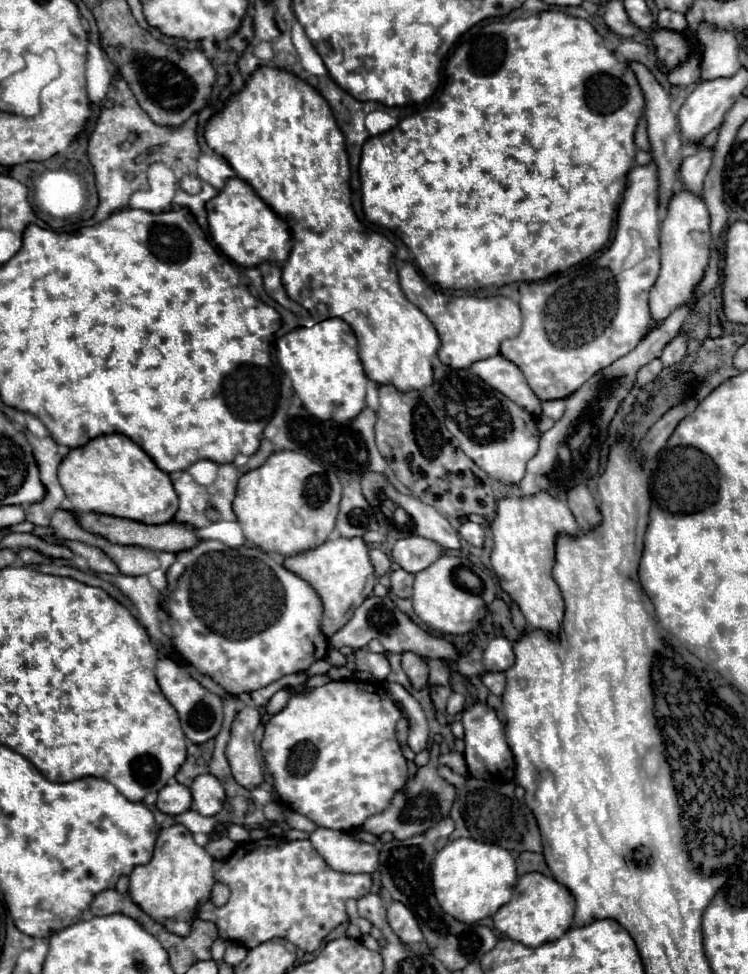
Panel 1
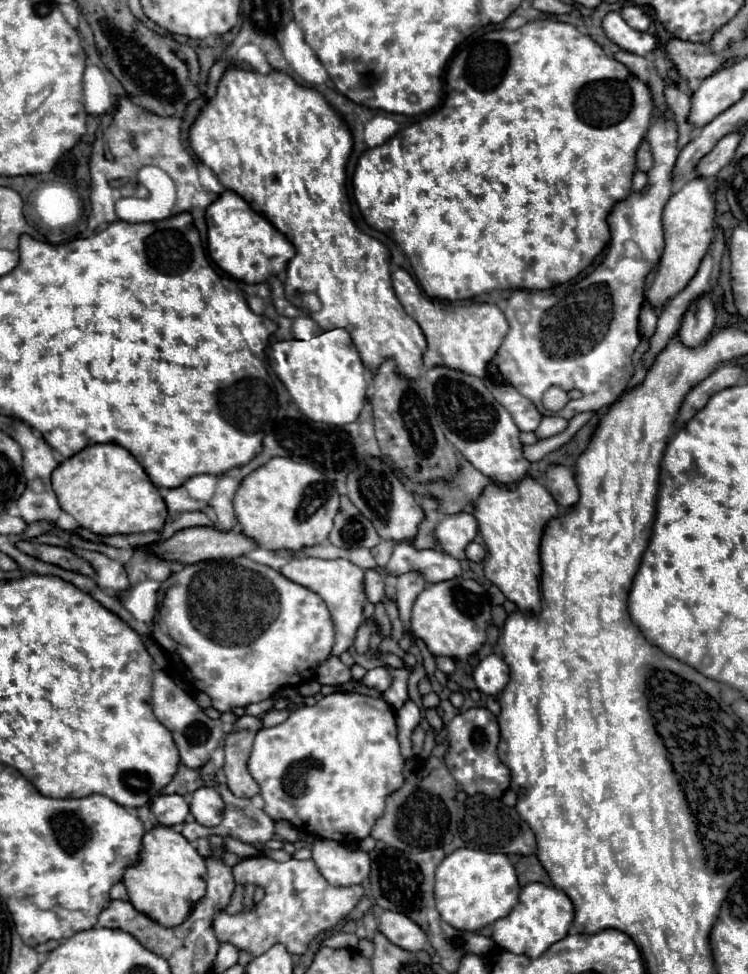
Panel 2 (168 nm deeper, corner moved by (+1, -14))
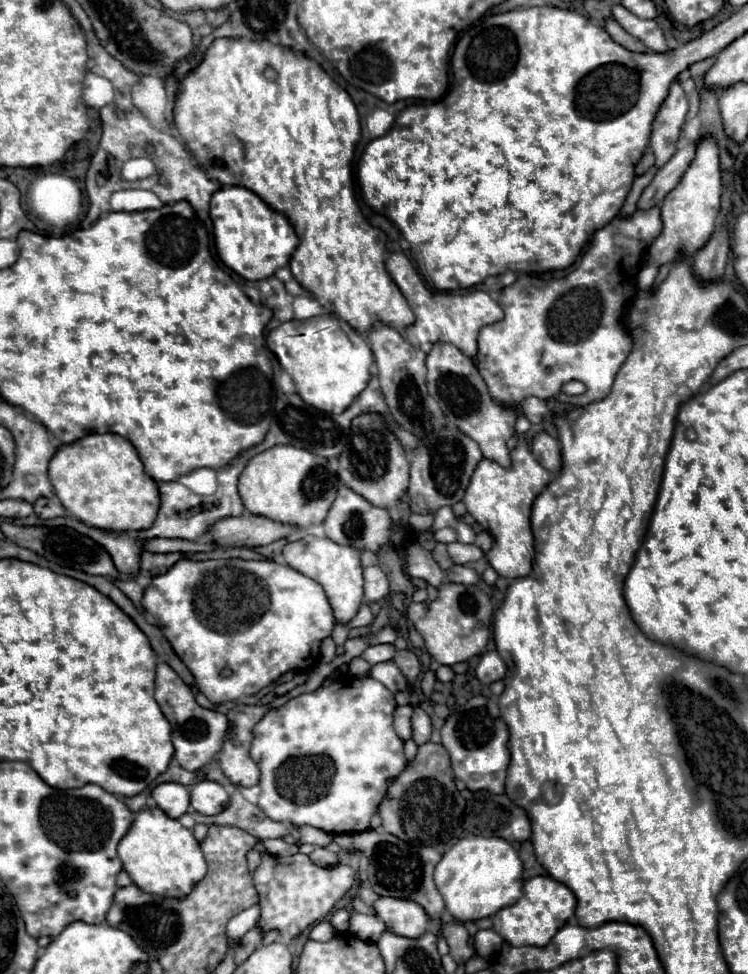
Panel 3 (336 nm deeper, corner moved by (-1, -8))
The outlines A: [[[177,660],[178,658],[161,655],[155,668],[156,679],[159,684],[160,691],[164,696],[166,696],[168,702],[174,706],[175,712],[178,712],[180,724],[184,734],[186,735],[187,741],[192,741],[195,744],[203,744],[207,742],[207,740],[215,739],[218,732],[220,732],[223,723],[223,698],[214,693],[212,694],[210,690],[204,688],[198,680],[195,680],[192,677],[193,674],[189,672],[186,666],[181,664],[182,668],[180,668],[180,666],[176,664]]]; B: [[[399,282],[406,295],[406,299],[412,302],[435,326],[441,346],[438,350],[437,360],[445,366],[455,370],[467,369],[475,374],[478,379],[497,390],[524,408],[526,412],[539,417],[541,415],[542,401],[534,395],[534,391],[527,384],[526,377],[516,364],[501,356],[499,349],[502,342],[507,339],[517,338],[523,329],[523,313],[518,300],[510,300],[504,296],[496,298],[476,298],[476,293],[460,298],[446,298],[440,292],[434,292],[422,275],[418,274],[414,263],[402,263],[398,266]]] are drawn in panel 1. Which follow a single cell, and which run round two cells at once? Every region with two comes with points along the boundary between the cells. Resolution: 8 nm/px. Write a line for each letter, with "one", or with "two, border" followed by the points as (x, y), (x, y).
A: one
B: two, border (498, 353), (474, 361), (466, 368)

